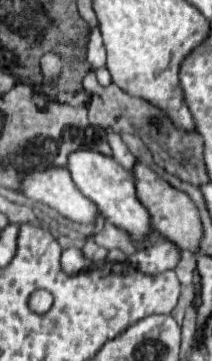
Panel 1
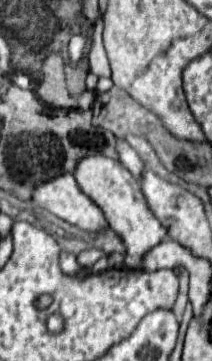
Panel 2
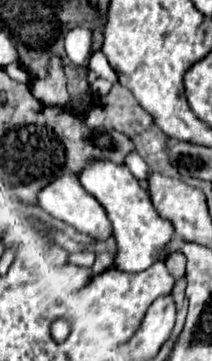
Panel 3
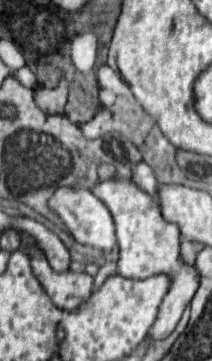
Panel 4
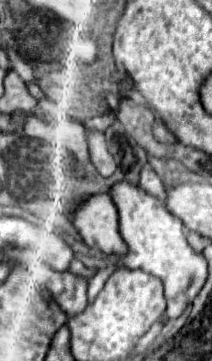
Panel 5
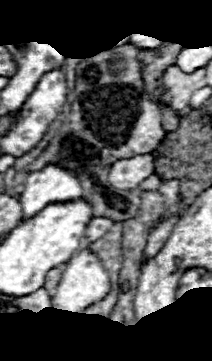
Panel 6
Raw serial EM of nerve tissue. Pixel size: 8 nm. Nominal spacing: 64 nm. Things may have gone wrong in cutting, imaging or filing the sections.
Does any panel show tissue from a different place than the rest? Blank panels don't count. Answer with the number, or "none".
none

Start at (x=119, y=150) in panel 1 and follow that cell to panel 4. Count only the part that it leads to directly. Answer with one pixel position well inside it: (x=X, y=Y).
(x=144, y=176)

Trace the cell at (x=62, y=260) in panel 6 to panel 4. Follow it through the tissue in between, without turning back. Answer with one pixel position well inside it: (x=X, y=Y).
(x=148, y=246)

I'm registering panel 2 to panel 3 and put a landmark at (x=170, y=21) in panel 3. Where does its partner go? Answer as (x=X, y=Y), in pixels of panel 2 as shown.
(x=172, y=26)

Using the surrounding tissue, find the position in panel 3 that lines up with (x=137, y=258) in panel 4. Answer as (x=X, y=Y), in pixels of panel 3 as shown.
(x=135, y=253)

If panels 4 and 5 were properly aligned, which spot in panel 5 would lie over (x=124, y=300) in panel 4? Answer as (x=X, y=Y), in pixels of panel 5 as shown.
(x=125, y=295)

